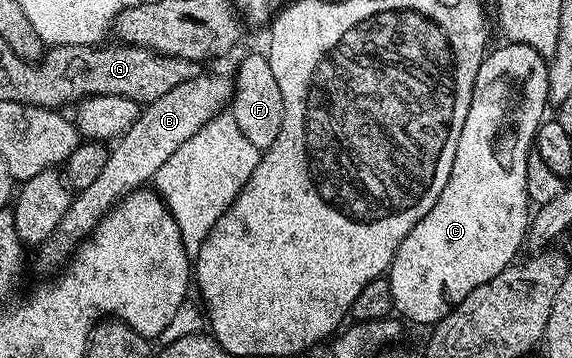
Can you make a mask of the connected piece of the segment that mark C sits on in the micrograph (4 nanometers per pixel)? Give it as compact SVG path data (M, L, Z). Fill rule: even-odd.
M504 43L501 46L501 49L496 49L493 53L491 50L485 56L483 63L478 67L478 75L474 79L474 91L472 92L470 111L466 111L466 123L462 123L462 135L458 135L458 151L454 151L454 167L450 167L450 179L446 183L446 187L442 187L440 200L434 203L434 207L430 207L430 211L426 211L426 215L422 215L422 219L418 219L418 223L414 223L410 235L406 235L406 239L402 239L402 243L392 260L392 267L386 274L390 283L392 304L395 312L405 322L411 323L413 321L414 324L425 325L425 327L435 325L436 322L440 321L454 307L458 307L458 303L462 303L462 299L466 299L466 295L470 295L470 291L474 291L474 287L482 287L482 283L494 279L494 275L498 275L506 266L513 264L517 260L517 257L515 251L512 249L523 250L525 248L525 234L528 232L530 222L530 209L528 211L528 207L530 208L530 200L528 196L528 184L526 183L526 163L528 162L528 154L533 152L534 138L540 122L545 120L546 117L544 105L547 106L549 104L549 62L545 58L537 55L534 47L514 45L511 43Z

